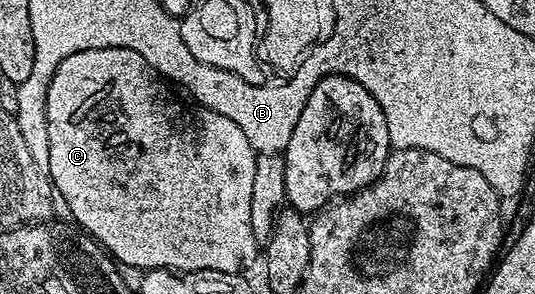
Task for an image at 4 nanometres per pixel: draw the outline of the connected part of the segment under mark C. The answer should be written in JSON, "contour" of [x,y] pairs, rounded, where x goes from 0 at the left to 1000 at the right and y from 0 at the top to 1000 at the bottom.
{"contour":[[[191,163],[191,167],[189,167],[189,170],[151,170],[151,173],[150,173],[150,177],[138,177],[138,180],[136,180],[136,184],[129,184],[129,197],[121,197],[121,211],[114,211],[114,224],[107,224],[107,238],[105,238],[105,241],[103,241],[103,248],[101,248],[101,252],[99,252],[99,265],[97,265],[97,269],[95,269],[95,276],[93,276],[93,279],[92,279],[92,293],[90,293],[90,296],[88,296],[88,371],[86,371],[86,374],[84,374],[84,401],[86,401],[86,405],[88,405],[88,429],[90,429],[90,435],[92,435],[92,565],[90,565],[90,568],[88,568],[88,571],[86,571],[86,575],[84,575],[84,585],[86,585],[86,595],[95,595],[95,612],[97,612],[97,619],[99,619],[99,622],[103,622],[103,639],[105,639],[105,643],[103,643],[103,639],[101,639],[101,650],[103,650],[103,653],[105,653],[105,656],[107,656],[107,667],[108,667],[108,653],[107,653],[107,650],[110,650],[110,667],[112,667],[112,673],[114,673],[114,677],[118,677],[118,680],[120,680],[120,687],[121,687],[121,690],[125,690],[125,707],[127,707],[127,714],[129,714],[129,718],[133,718],[133,735],[135,735],[135,738],[133,738],[133,735],[131,735],[131,745],[133,745],[133,748],[135,748],[135,752],[138,752],[138,759],[140,759],[140,762],[142,762],[142,765],[146,765],[146,772],[148,772],[148,776],[150,776],[150,779],[153,779],[153,786],[157,786],[157,789],[161,789],[161,793],[163,793],[163,799],[166,799],[166,803],[172,803],[172,810],[174,810],[174,813],[178,813],[178,816],[183,816],[183,820],[185,820],[185,827],[187,827],[187,830],[191,830],[191,833],[193,833],[193,840],[194,840],[194,847],[198,847],[198,854],[200,854],[200,857],[202,857],[202,861],[206,861],[206,867],[207,867],[207,871],[209,871],[209,874],[213,874],[213,881],[215,881],[215,884],[217,884],[217,888],[221,888],[221,895],[222,895],[222,898],[224,898],[224,901],[230,901],[230,898],[239,898],[239,905],[241,905],[241,908],[245,908],[245,912],[260,912],[260,915],[258,915],[258,918],[273,918],[273,915],[279,915],[279,912],[316,912],[316,915],[320,915],[320,922],[321,922],[321,925],[366,925],[366,922],[368,922],[368,918],[406,918],[406,922],[407,922],[407,925],[443,925],[443,929],[452,929],[452,925],[454,925],[454,922],[456,922],[456,918],[462,918],[462,915],[454,915],[454,912],[462,912],[462,908],[465,908],[465,905],[467,905],[467,898],[469,898],[469,895],[473,895],[473,891],[475,891],[475,884],[477,884],[477,847],[480,847],[480,827],[479,827],[479,820],[477,820],[477,810],[475,810],[475,796],[473,796],[473,779],[471,779],[471,759],[469,759],[469,755],[467,755],[467,687],[469,687],[469,684],[471,684],[471,656],[473,656],[473,612],[475,612],[475,578],[477,578],[477,551],[479,551],[479,534],[480,534],[480,520],[479,520],[479,510],[477,510],[477,507],[475,507],[475,503],[473,503],[473,497],[469,497],[469,493],[467,493],[467,490],[465,490],[465,480],[464,480],[464,473],[462,473],[462,469],[458,469],[458,459],[456,459],[456,446],[452,446],[452,442],[450,442],[450,439],[449,439],[449,432],[445,432],[445,429],[443,429],[443,425],[441,425],[441,418],[437,418],[437,415],[436,415],[436,412],[434,412],[434,405],[430,405],[430,401],[421,401],[421,391],[417,391],[417,388],[409,388],[409,384],[402,384],[402,381],[400,381],[400,378],[398,378],[398,374],[394,374],[394,371],[387,371],[387,367],[383,367],[383,364],[378,364],[378,361],[364,361],[364,364],[361,364],[361,367],[363,367],[363,371],[361,371],[361,374],[359,374],[359,381],[355,381],[355,374],[353,374],[353,371],[350,371],[350,367],[340,367],[340,361],[338,361],[338,357],[335,357],[335,354],[333,354],[333,347],[331,347],[331,344],[327,344],[327,340],[325,340],[325,333],[323,333],[323,330],[320,330],[320,313],[318,313],[318,306],[316,306],[316,303],[312,303],[312,299],[310,299],[310,296],[312,296],[312,299],[316,299],[316,303],[320,303],[320,299],[318,299],[318,296],[314,296],[314,289],[312,289],[312,286],[310,286],[310,282],[307,282],[307,276],[305,276],[305,272],[303,272],[303,269],[301,269],[301,262],[299,262],[299,255],[297,255],[297,248],[295,248],[295,245],[292,245],[292,241],[290,241],[290,235],[288,235],[288,231],[282,231],[282,228],[280,228],[280,224],[279,224],[279,211],[271,211],[271,197],[264,197],[264,184],[256,184],[256,180],[254,180],[254,177],[250,177],[250,173],[249,173],[249,170],[241,170],[241,167],[239,167],[239,163]]]}

